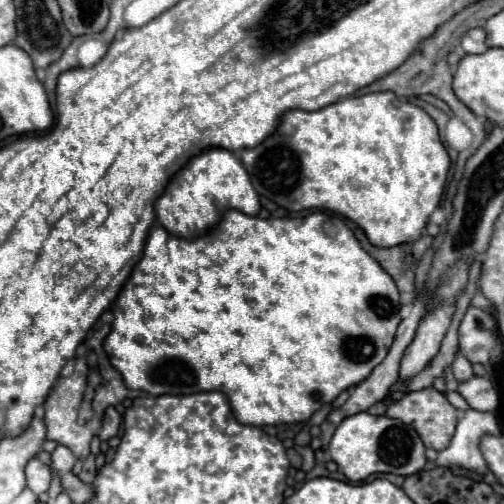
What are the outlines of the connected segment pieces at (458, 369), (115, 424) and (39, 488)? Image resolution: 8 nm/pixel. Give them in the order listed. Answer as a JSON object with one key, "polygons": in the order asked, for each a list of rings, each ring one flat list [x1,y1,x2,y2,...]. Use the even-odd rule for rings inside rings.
{"polygons":[[[458,350,456,352,456,358,454,358,454,362,452,362,452,370,454,370,454,376,456,376,456,380,458,382,464,382,464,380,468,380,468,378,472,378,472,364,468,362,468,358]],[[112,406,106,408,104,418,102,418,102,428,98,430,98,436,102,440,108,440,108,438,116,436,118,434,118,428,120,428,120,422,122,422,122,416,118,414,118,410,112,408]],[[32,458,28,464,26,464,26,482,28,482,28,488,34,492,34,494,44,494,50,486,50,480,52,480,52,470,50,466,42,464,38,458]]]}

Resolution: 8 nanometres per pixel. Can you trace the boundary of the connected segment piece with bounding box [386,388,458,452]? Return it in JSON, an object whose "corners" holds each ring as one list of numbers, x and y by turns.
{"corners":[[424,388,424,390,418,390,418,392,408,392,406,396,402,396,400,400,394,400,388,404,388,410,386,410,386,416,390,418,396,418,396,420,402,420,404,424,410,424,414,426,414,430,420,434,422,442,426,448,434,448,434,450,444,450,452,436,454,436,454,430,456,430,456,408,446,400,446,396,434,388]]}

